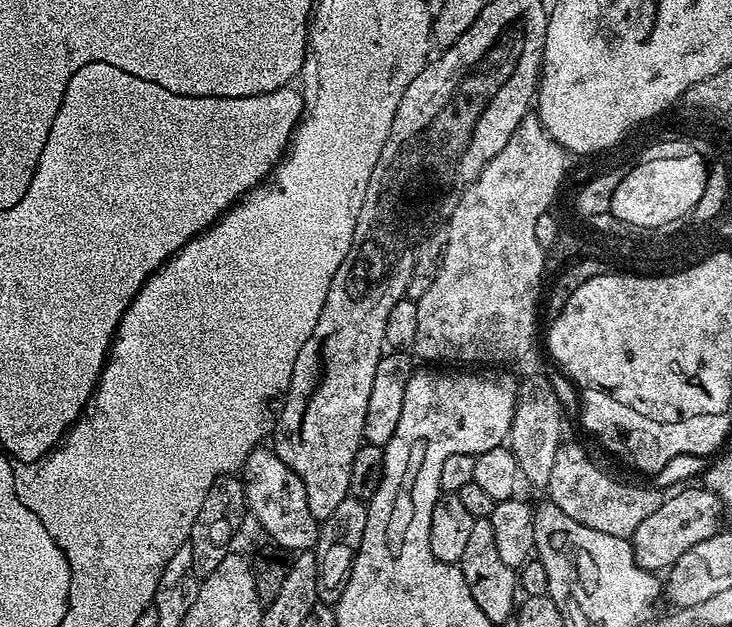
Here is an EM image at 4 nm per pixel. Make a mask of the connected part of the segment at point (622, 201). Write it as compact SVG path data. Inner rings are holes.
M697 158L656 161L636 169L620 184L619 192L616 192L614 212L619 213L619 217L624 220L637 224L663 224L665 220L680 216L685 210L695 213L697 197L709 191L709 188L710 184L704 180L704 169Z

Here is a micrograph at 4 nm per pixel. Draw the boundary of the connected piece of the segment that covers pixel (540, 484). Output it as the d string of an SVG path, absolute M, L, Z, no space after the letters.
M532 380L518 388L516 409L509 426L507 443L516 460L519 475L528 484L543 489L550 478L550 470L554 466L556 452L560 449L560 404L556 396L544 384Z

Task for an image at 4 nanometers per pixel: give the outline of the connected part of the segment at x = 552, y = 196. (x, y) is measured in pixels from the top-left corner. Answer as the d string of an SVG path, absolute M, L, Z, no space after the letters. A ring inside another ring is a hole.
M536 118L525 119L523 123L521 123L520 127L516 129L514 135L512 135L509 140L503 141L503 143L501 143L499 146L501 147L500 149L498 149L499 147L497 147L495 151L493 151L491 155L487 157L483 170L476 173L471 183L469 183L467 187L465 187L463 191L459 193L459 196L461 195L460 201L458 201L457 204L453 206L452 217L450 217L448 220L448 237L446 237L444 240L444 253L442 253L440 256L440 265L437 266L436 273L433 274L432 281L430 281L428 284L428 289L426 289L425 292L421 294L420 298L418 297L418 299L415 301L417 306L417 333L414 334L414 340L412 344L415 355L417 357L419 357L418 355L420 355L421 358L424 360L441 360L441 362L444 363L441 365L444 366L480 366L476 364L504 364L507 362L507 360L516 360L519 358L519 356L526 355L527 352L530 351L532 348L532 339L534 339L536 336L536 303L538 303L540 300L540 279L542 279L543 277L545 278L546 271L544 269L542 246L538 246L538 238L534 238L534 222L538 218L539 212L541 212L541 210L546 210L547 208L552 207L553 200L557 199L559 192L556 191L558 191L559 189L561 191L562 188L562 182L560 181L560 172L563 171L563 161L569 159L570 156L569 153L564 151L564 147L561 144L555 144L553 140L548 137L547 132L545 132L544 129L540 127L539 119Z

